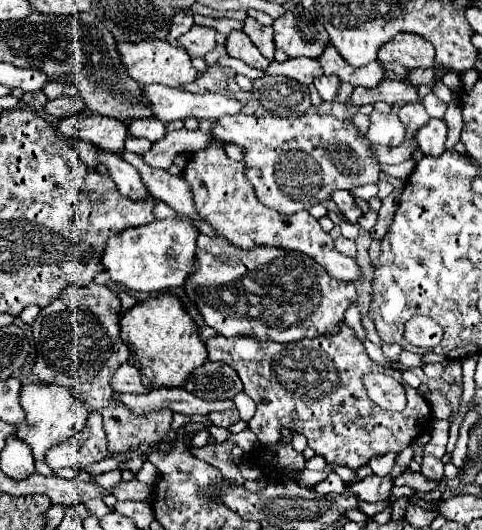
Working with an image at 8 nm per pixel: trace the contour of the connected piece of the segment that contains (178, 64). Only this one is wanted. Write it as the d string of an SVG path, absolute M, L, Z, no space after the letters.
M149 39L149 41L141 41L141 43L117 43L117 53L121 55L125 73L141 85L161 83L161 85L169 85L169 87L185 87L185 85L193 83L199 75L199 71L191 65L189 53L185 53L185 49L179 49L179 45L171 45L167 41Z

